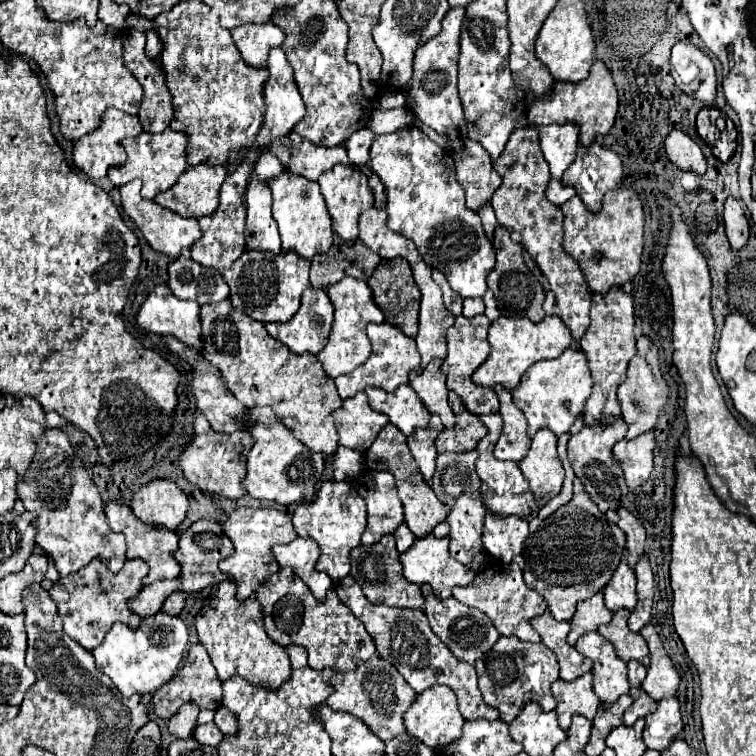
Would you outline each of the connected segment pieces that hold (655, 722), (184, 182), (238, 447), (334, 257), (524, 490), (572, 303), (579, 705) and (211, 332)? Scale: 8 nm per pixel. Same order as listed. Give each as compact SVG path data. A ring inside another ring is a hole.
M662 698L658 702L658 710L650 716L646 716L646 728L644 728L644 742L650 750L662 752L668 748L674 738L683 730L682 716L680 716L680 704L672 698Z
M190 166L170 190L154 200L184 218L212 216L218 208L218 194L226 174L224 166Z
M202 412L196 414L194 432L196 436L192 444L180 456L180 468L184 470L184 476L204 492L220 494L224 498L242 498L246 494L246 490L242 488L242 480L246 476L246 458L254 446L254 438L250 436L250 432L216 432Z
M360 240L336 242L326 254L314 256L310 270L310 284L324 290L336 284L344 276L368 280L374 268L380 264L380 256L370 252Z
M484 414L480 416L480 420L484 420L486 428L488 428L488 434L478 442L476 446L476 452L478 452L478 460L476 460L476 472L482 480L482 488L480 488L480 494L482 494L482 502L486 506L486 510L490 514L496 514L500 518L504 516L518 516L526 522L532 522L540 510L540 506L534 502L534 496L532 496L532 490L526 482L526 478L522 476L520 468L516 462L500 462L494 458L494 444L498 442L498 436L502 432L502 418L498 414Z
M532 126L520 128L514 132L500 154L498 160L494 160L494 170L502 176L502 186L498 188L498 194L494 194L492 208L496 214L496 220L500 226L518 232L520 244L526 248L526 252L532 256L536 266L542 270L542 274L548 278L550 290L556 300L558 316L570 330L574 340L580 340L586 332L590 318L590 288L574 260L570 260L562 252L562 210L554 204L550 204L544 196L546 184L550 182L550 170L540 150L538 132Z
M590 672L582 674L574 682L556 680L552 684L552 694L558 700L556 714L558 714L558 724L562 730L570 728L574 714L580 714L588 720L594 720L600 700L592 690L592 674Z
M230 300L202 306L202 340L204 340L204 350L202 350L204 358L210 360L222 372L230 392L246 408L268 404L276 410L276 416L280 418L280 422L286 424L294 434L298 434L298 440L302 440L310 450L322 452L326 456L332 456L336 452L338 434L334 428L332 412L342 406L342 400L336 392L334 380L330 376L326 376L326 372L322 370L322 366L318 364L318 358L314 354L290 352L290 348L286 348L286 344L282 344L280 340L274 340L266 332L264 324L250 320L250 316L246 316L242 310L236 310L230 304Z

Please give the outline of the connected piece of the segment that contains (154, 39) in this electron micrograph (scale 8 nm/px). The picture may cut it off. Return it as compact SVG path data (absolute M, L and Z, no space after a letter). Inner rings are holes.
M148 30L148 32L146 32L146 37L146 56L154 59L162 52L163 42L154 30Z

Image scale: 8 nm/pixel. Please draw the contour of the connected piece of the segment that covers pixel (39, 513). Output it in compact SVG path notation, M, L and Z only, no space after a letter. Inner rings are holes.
M46 430L22 482L26 488L18 496L24 508L34 514L36 544L54 560L60 576L78 572L94 558L106 562L112 572L120 572L126 562L126 542L110 530L100 492L62 430Z

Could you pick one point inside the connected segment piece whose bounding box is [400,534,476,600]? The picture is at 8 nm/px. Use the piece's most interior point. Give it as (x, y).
(427, 562)

